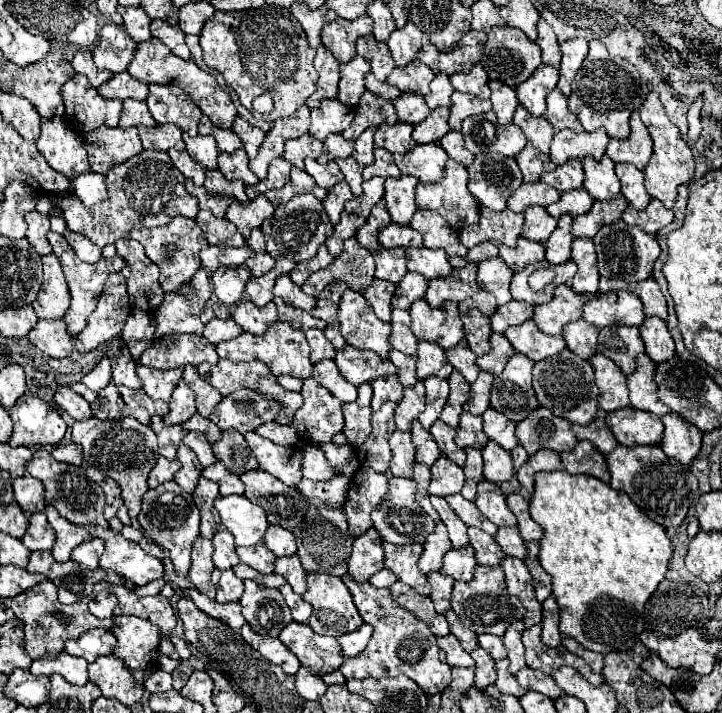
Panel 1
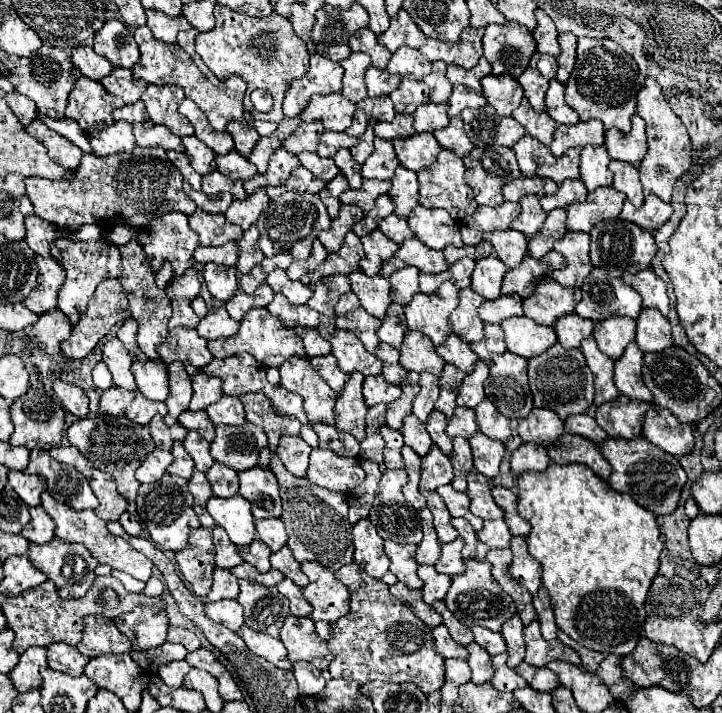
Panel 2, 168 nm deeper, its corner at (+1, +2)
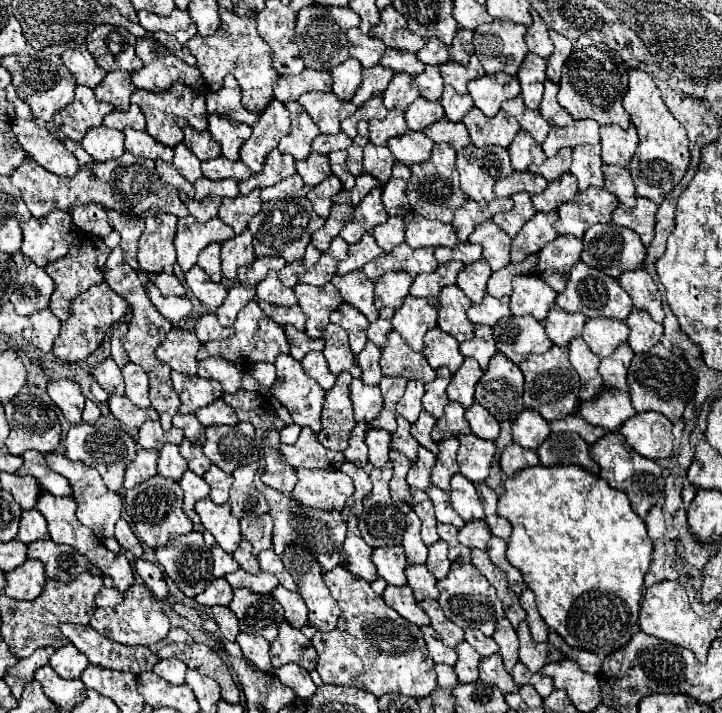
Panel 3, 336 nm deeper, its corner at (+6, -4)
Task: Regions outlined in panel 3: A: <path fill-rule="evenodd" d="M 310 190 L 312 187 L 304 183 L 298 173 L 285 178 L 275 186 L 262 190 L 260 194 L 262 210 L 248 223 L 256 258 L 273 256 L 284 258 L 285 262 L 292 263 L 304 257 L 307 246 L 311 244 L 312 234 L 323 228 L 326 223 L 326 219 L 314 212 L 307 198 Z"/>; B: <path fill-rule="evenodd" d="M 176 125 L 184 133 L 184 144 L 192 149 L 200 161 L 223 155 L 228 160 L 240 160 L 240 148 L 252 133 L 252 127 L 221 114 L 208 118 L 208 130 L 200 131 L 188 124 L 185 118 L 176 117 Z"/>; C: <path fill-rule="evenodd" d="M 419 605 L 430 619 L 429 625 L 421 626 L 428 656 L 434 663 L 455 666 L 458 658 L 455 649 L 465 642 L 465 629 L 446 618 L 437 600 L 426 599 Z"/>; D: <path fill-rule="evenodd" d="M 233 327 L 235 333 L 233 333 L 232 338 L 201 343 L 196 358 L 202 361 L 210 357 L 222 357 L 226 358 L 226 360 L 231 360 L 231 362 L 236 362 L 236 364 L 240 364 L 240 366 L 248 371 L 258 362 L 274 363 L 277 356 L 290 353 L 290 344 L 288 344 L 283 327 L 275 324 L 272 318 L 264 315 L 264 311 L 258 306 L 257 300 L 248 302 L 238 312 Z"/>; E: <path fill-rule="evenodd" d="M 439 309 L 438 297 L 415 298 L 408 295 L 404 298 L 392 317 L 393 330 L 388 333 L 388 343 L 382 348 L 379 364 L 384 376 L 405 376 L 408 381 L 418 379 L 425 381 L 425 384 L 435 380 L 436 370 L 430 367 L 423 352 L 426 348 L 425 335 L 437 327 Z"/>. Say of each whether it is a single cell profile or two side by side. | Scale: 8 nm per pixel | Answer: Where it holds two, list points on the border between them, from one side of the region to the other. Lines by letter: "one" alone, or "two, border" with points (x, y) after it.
A: two, border (306, 197), (287, 196), (270, 199), (263, 203)
B: two, border (208, 130), (211, 137), (220, 146), (222, 154)
C: two, border (429, 624), (441, 641), (454, 649)
D: one
E: two, border (393, 329), (415, 351), (422, 353)

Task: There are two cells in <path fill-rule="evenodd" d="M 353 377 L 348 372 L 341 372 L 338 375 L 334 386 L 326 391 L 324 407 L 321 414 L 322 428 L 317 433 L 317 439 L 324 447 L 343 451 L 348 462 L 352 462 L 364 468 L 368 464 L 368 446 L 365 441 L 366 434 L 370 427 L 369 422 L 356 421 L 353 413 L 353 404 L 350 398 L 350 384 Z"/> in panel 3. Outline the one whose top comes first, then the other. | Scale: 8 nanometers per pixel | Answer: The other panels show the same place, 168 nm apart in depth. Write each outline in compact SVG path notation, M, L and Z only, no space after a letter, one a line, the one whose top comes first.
M348 372L338 375L334 386L326 391L321 414L322 428L317 439L324 447L343 451L348 448L350 432L356 427L350 384L353 377Z
M357 421L356 427L350 432L348 448L343 450L346 460L356 464L359 468L364 468L369 462L369 449L365 441L369 428L371 428L369 422Z

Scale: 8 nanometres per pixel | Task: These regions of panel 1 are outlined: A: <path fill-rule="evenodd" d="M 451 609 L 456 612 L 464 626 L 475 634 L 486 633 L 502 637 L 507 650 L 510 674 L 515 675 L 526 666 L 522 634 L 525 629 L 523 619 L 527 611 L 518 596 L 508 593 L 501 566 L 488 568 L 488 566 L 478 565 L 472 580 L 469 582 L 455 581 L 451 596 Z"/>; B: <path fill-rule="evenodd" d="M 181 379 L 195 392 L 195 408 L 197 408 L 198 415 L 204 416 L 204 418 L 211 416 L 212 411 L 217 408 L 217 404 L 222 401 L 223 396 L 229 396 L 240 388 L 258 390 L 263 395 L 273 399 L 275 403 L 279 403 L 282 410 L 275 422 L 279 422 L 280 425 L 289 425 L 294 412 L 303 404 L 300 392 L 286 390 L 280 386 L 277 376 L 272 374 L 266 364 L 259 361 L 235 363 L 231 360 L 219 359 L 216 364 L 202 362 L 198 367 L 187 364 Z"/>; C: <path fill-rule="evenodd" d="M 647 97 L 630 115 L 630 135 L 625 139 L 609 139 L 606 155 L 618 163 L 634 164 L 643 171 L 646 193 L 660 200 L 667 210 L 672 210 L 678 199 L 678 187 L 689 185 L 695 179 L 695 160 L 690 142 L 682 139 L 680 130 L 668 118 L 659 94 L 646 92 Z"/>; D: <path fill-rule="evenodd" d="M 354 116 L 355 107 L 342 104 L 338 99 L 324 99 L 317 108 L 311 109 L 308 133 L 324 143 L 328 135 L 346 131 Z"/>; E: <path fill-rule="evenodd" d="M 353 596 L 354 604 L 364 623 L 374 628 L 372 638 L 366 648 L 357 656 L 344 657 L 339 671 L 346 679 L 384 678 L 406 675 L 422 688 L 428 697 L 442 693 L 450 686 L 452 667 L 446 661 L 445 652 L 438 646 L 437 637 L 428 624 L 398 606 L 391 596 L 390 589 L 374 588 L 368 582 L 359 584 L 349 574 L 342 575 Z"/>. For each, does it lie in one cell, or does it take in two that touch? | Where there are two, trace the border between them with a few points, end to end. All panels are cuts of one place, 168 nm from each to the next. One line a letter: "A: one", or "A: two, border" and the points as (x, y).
A: two, border (522, 621), (514, 621), (500, 636)
B: two, border (197, 367), (197, 373), (222, 396)
C: two, border (638, 108), (639, 118), (652, 141), (651, 156), (643, 171)
D: one
E: one

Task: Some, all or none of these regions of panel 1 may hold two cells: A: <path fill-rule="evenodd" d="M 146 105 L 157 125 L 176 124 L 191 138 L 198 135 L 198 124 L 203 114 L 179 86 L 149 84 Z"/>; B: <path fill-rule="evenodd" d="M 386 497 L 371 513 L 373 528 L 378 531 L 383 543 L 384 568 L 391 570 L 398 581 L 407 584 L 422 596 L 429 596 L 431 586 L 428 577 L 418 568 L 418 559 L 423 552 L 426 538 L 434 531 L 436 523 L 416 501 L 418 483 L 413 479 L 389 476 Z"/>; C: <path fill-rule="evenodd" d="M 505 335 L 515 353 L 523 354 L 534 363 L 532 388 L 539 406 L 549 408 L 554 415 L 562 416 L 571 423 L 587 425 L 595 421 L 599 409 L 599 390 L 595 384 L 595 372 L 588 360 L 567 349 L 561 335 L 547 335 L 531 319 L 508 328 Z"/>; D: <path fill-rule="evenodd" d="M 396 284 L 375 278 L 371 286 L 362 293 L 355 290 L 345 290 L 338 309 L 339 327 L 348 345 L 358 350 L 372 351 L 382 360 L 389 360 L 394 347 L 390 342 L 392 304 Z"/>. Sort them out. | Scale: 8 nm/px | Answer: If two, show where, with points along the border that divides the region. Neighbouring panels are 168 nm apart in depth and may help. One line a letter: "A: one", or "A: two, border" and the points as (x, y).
A: one
B: two, border (383, 541), (398, 544), (414, 542), (422, 544)
C: two, border (566, 349), (562, 349), (558, 353), (534, 363)
D: two, border (361, 293), (374, 314), (384, 322), (390, 323)

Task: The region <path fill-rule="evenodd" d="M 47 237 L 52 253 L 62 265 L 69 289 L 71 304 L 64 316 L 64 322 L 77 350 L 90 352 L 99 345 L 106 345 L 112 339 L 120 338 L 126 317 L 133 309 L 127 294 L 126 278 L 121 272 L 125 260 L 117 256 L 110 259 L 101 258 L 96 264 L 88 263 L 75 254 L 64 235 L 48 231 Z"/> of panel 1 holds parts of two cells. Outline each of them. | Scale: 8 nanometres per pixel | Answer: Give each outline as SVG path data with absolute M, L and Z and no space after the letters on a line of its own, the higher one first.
M48 231L47 237L52 248L52 253L55 254L57 260L60 261L60 265L62 265L64 277L69 289L71 304L70 309L68 309L68 312L66 312L64 316L64 322L66 322L69 336L75 339L75 337L82 332L82 329L86 328L88 317L96 308L98 299L104 288L104 283L108 280L108 277L111 276L113 271L121 271L123 269L125 260L117 256L110 259L101 258L96 264L88 263L82 261L81 258L75 254L74 249L72 249L72 246L66 241L64 235Z
M113 271L104 283L96 308L88 317L86 328L74 339L77 350L90 352L99 345L120 338L123 324L132 309L126 278L121 271Z

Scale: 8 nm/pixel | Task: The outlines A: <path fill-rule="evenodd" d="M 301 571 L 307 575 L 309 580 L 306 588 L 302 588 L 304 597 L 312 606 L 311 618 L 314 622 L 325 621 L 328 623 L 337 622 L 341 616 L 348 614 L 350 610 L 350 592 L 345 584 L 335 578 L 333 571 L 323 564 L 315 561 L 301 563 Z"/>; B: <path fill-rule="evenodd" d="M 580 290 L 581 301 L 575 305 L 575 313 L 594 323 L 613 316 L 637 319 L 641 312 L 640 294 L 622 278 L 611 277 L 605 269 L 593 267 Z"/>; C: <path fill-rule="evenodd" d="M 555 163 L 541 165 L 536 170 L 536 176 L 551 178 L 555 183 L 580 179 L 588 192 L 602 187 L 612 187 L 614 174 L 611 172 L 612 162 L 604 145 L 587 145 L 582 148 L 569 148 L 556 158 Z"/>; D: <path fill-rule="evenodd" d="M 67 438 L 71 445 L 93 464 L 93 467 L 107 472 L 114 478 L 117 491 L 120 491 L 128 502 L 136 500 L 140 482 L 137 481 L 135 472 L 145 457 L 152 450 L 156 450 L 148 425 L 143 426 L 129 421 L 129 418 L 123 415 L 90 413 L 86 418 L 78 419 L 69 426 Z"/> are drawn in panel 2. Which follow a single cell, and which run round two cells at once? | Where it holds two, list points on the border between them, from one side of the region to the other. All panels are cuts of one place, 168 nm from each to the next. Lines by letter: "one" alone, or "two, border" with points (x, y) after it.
A: one
B: one
C: two, border (582, 149), (579, 154), (580, 178)
D: one

